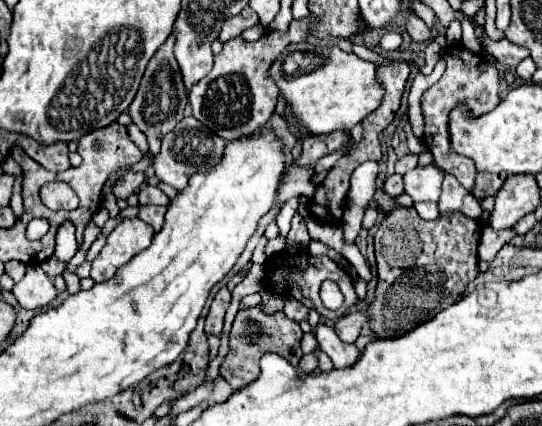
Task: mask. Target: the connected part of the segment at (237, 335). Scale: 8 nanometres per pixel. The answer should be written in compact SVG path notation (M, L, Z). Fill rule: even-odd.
M262 305L240 309L234 319L232 331L230 331L230 353L226 355L226 359L220 367L220 377L224 377L234 389L248 385L250 381L254 381L258 377L258 373L260 373L258 361L264 353L278 353L278 355L286 357L292 365L298 365L298 361L302 357L300 337L302 337L300 325L296 321L288 319L282 311L268 315L262 311Z

